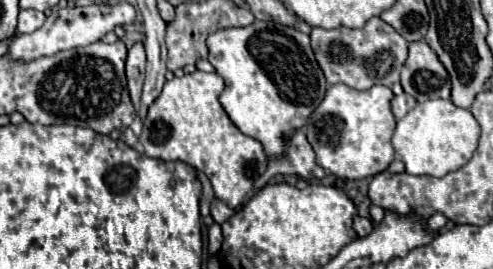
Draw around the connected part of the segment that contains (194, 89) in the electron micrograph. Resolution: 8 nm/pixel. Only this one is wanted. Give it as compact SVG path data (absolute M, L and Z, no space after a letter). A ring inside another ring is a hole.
M195 71L173 77L163 85L161 95L149 107L147 117L143 119L139 143L147 157L157 157L163 161L179 159L197 171L203 171L213 185L215 197L237 209L245 201L249 189L253 189L253 181L265 173L267 155L257 139L243 135L231 123L219 103L223 87L223 79L217 73Z

